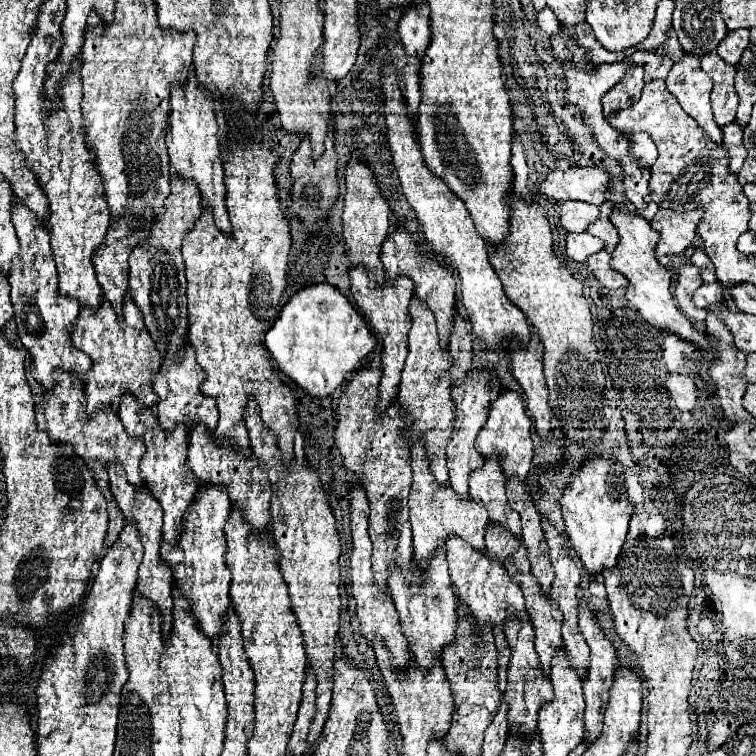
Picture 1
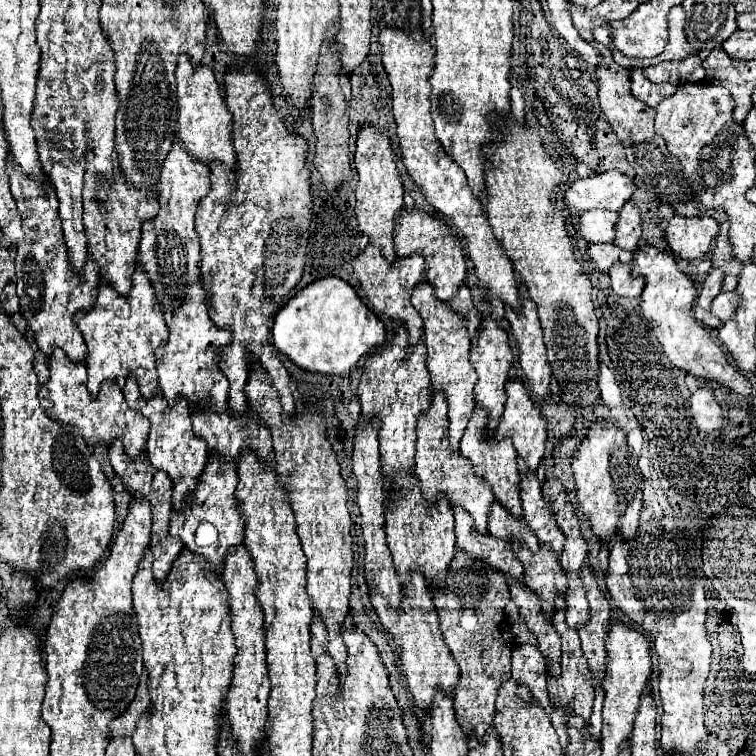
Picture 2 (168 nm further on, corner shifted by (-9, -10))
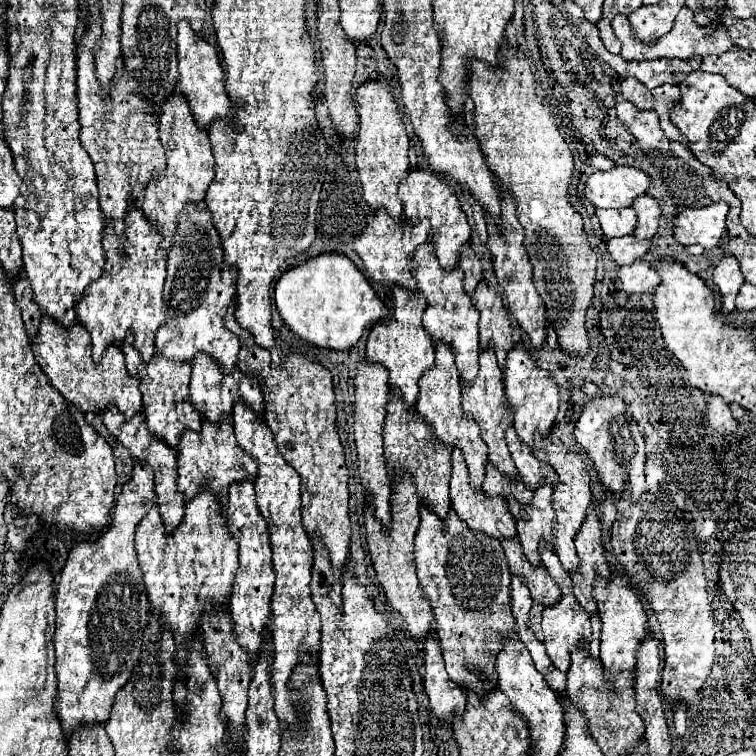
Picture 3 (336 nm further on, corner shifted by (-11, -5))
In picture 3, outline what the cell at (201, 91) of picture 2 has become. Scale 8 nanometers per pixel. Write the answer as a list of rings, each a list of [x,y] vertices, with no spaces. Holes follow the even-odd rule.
[[[189,21],[179,23],[179,35],[177,35],[177,45],[179,45],[179,87],[183,89],[183,95],[189,101],[189,107],[195,115],[195,121],[201,127],[209,127],[215,119],[221,119],[229,113],[231,103],[225,93],[225,73],[219,65],[219,57],[213,45],[209,45],[201,35],[197,35]]]

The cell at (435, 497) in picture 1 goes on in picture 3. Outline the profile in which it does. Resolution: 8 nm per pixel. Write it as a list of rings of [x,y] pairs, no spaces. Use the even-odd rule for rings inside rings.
[[[435,345],[435,365],[421,375],[419,381],[419,397],[415,409],[427,419],[427,425],[435,431],[435,437],[443,441],[447,447],[459,447],[465,455],[471,485],[481,489],[485,477],[485,463],[487,463],[487,445],[481,439],[479,425],[465,417],[461,409],[461,387],[459,387],[459,371],[455,369],[455,357],[447,345]]]

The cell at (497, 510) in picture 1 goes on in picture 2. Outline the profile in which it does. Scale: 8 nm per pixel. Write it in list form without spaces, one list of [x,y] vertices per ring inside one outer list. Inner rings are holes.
[[[475,408],[473,410],[473,416],[467,424],[467,430],[465,430],[465,436],[461,438],[461,454],[465,458],[471,460],[473,464],[473,470],[475,474],[487,482],[495,494],[495,500],[505,506],[513,518],[521,520],[523,518],[523,510],[521,510],[521,502],[519,502],[519,470],[517,470],[517,452],[513,448],[513,444],[509,440],[501,440],[497,442],[495,438],[489,438],[487,442],[483,442],[483,430],[485,430],[485,410],[481,408]]]

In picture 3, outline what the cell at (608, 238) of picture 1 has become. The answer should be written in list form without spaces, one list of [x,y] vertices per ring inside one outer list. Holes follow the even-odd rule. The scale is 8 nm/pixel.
[[[641,195],[633,203],[633,209],[637,211],[637,229],[633,235],[639,239],[651,239],[657,233],[659,215],[661,215],[657,199],[653,199],[649,195]]]

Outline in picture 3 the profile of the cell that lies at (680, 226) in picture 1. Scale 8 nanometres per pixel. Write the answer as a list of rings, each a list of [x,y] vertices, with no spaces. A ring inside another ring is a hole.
[[[721,201],[701,209],[685,209],[673,221],[673,235],[681,245],[699,243],[705,249],[713,249],[725,231],[727,213],[729,207]]]

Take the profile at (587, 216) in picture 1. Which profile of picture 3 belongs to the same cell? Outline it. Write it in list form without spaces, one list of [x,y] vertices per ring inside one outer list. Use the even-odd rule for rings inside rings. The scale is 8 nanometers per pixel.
[[[597,209],[597,217],[605,237],[623,237],[635,231],[635,209]]]

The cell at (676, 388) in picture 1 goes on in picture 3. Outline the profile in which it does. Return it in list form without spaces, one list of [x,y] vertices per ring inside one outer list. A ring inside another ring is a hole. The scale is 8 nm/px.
[[[709,395],[707,397],[707,419],[713,429],[721,431],[723,435],[733,435],[737,433],[737,419],[733,417],[729,405],[723,401],[719,395]]]

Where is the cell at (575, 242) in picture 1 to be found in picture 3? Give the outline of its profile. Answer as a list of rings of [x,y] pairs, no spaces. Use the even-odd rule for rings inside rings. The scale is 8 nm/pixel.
[[[625,235],[625,237],[615,237],[615,239],[609,239],[607,243],[607,251],[611,253],[613,261],[617,265],[629,265],[633,263],[635,259],[647,255],[649,251],[649,245],[651,241],[649,239],[637,239],[633,235]]]

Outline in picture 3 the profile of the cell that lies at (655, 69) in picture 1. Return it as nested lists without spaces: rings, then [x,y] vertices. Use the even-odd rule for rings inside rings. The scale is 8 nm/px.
[[[627,77],[621,83],[621,95],[623,95],[623,99],[631,101],[637,109],[657,111],[665,137],[669,141],[679,141],[679,143],[687,145],[687,139],[675,129],[675,125],[669,119],[671,105],[675,105],[675,101],[679,101],[679,89],[675,85],[661,85],[657,89],[647,89],[641,81]]]

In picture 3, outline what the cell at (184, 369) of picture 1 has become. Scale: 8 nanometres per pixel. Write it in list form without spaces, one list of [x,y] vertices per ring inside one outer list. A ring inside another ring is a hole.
[[[195,201],[179,213],[179,227],[175,229],[167,257],[167,279],[163,291],[167,321],[157,331],[157,349],[175,361],[193,361],[197,351],[203,351],[211,355],[225,373],[229,373],[237,363],[239,337],[223,325],[223,317],[235,297],[237,273],[223,265],[223,247],[205,201]]]

